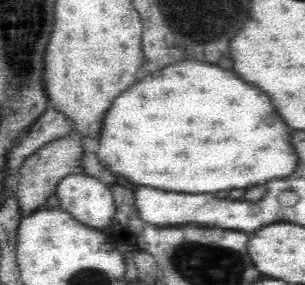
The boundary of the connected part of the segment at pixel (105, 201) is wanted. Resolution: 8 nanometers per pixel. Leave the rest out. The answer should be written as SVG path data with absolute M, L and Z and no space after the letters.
M82 173L68 174L57 184L60 207L99 232L113 223L115 200L109 184Z

